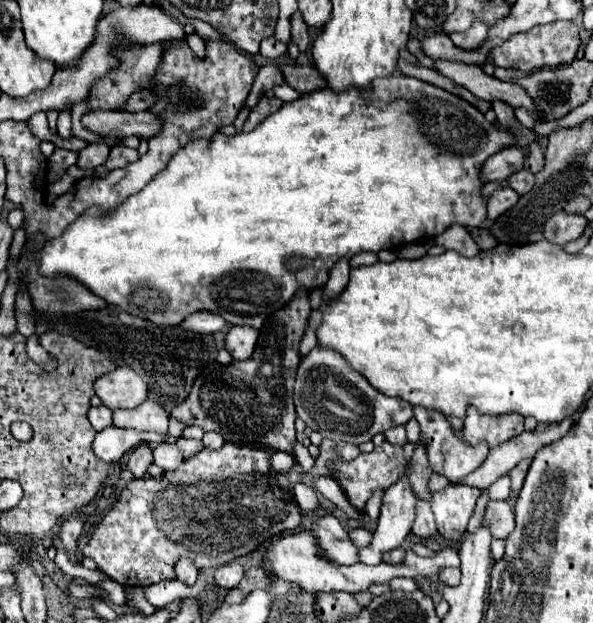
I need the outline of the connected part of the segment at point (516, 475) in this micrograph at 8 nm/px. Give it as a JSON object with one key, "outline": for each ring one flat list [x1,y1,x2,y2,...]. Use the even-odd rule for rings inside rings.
{"outline":[[523,459,521,463,517,463,517,465,509,471,509,477,511,477,511,491,513,491,513,493,517,493,517,491,521,489,521,483,523,483,523,479,525,479,525,475,527,475,529,465,531,465,531,459]]}

